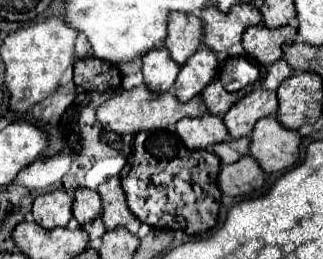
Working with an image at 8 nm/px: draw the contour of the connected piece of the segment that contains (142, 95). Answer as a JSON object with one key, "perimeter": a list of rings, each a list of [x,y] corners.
{"perimeter":[[[145,83],[135,89],[129,89],[121,95],[111,97],[97,109],[97,121],[105,131],[113,131],[119,135],[139,133],[139,131],[153,131],[153,129],[173,129],[175,123],[183,117],[199,117],[201,115],[201,97],[193,97],[189,103],[177,103],[177,97],[167,93],[153,93]]]}

